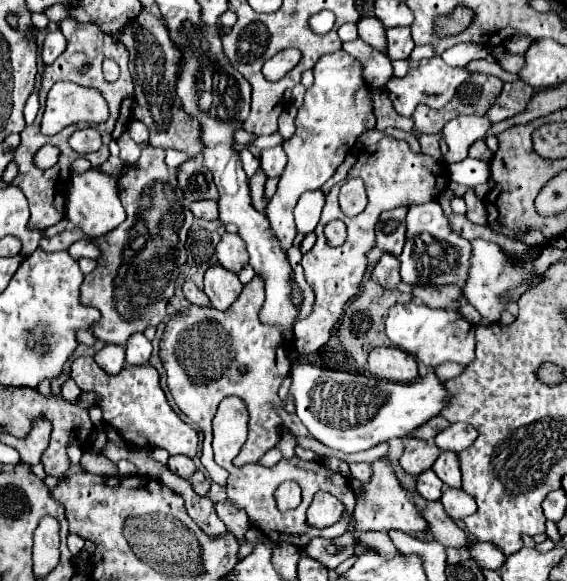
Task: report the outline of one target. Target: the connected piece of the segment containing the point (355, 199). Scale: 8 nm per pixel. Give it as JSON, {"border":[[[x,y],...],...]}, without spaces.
{"border":[[[348,179],[340,187],[340,209],[348,217],[354,217],[354,207],[364,207],[364,205],[367,205],[367,195],[362,179]]]}

